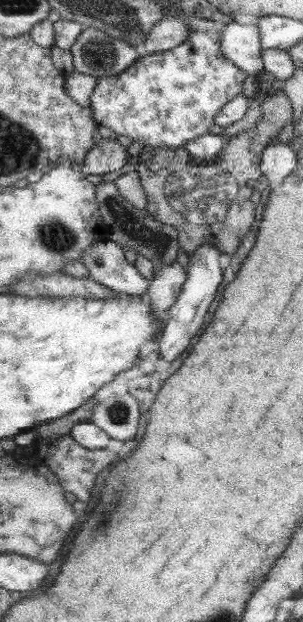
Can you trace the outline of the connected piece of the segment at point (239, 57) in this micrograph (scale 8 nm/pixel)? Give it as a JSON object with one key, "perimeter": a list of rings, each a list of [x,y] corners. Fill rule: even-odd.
{"perimeter":[[[232,21],[222,29],[224,54],[248,76],[258,75],[265,68],[262,32],[256,24],[238,24]]]}

